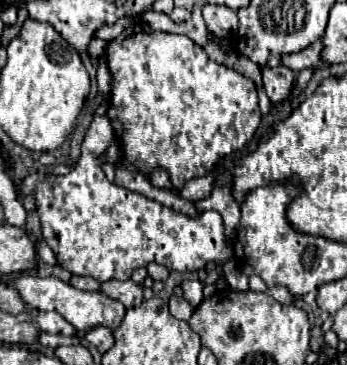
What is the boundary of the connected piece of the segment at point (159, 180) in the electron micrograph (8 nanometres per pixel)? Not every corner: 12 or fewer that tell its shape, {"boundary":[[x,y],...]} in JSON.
{"boundary":[[157,168],[149,180],[157,188],[171,188],[169,176]]}

